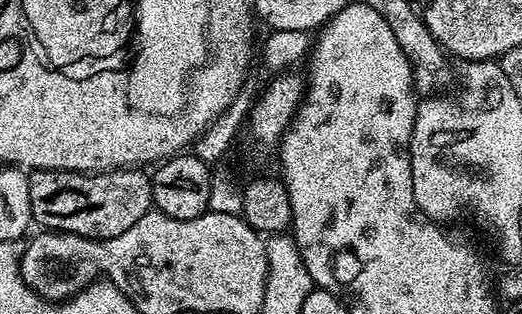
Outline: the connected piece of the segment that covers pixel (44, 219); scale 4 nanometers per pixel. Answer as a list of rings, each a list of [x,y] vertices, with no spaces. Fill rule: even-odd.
[[[35,169],[30,172],[29,204],[32,205],[31,217],[38,226],[52,231],[68,231],[71,235],[83,235],[87,239],[112,239],[121,237],[125,229],[137,225],[145,213],[152,210],[151,181],[139,169],[108,170],[98,173],[82,171],[44,171]]]

